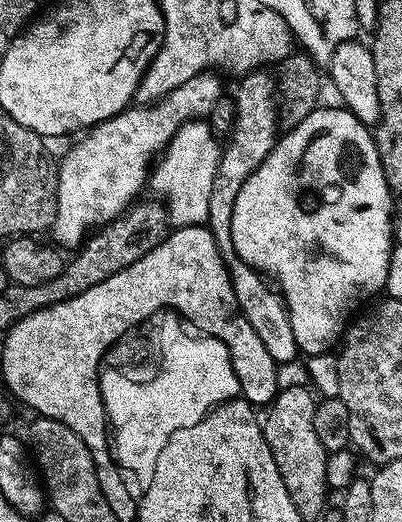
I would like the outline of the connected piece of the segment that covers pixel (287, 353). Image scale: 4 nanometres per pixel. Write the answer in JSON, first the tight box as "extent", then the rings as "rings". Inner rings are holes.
{"extent":[206,68,300,364],"rings":[[[260,68],[238,79],[239,87],[233,93],[235,104],[235,123],[230,138],[222,147],[217,176],[213,176],[213,192],[209,196],[209,216],[206,227],[213,240],[217,240],[217,248],[227,265],[229,280],[233,284],[233,296],[237,296],[239,311],[249,320],[253,332],[265,344],[269,356],[273,356],[276,364],[293,362],[300,357],[297,339],[293,336],[293,324],[289,324],[287,304],[282,294],[264,275],[254,270],[233,248],[233,204],[237,204],[237,192],[241,192],[241,184],[253,176],[255,169],[269,156],[274,148],[281,127],[279,122],[279,104],[277,101],[277,78],[273,73]]]}

